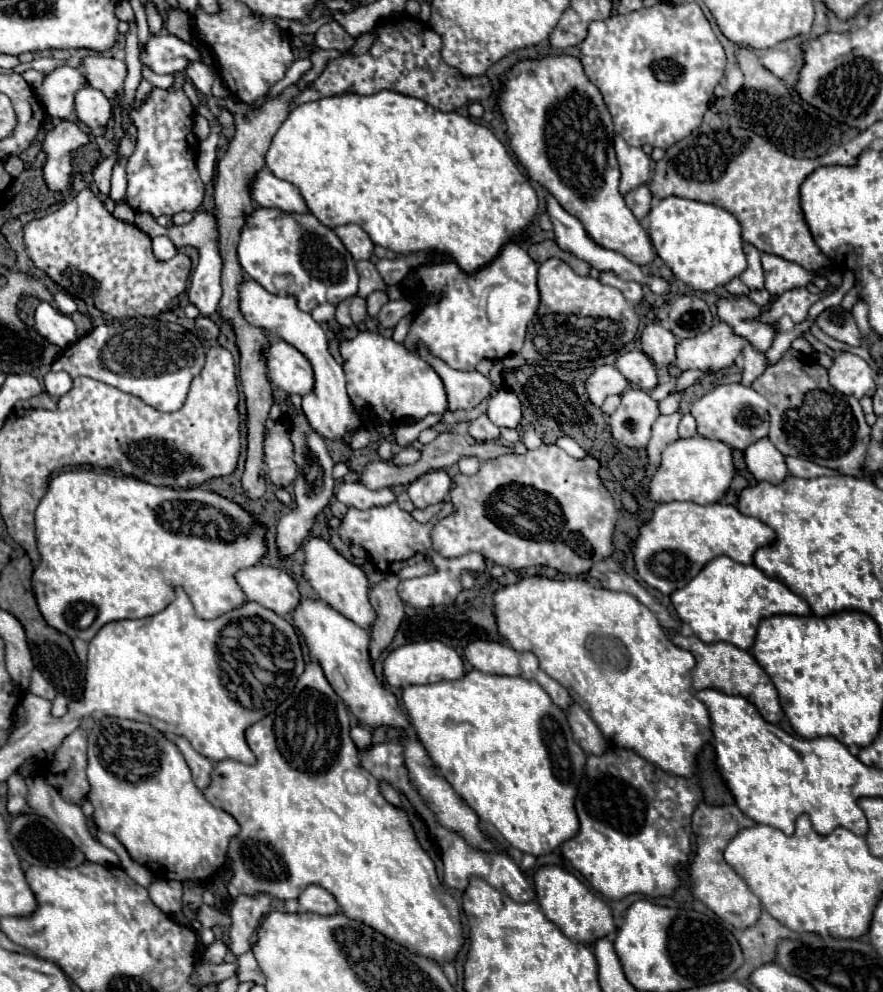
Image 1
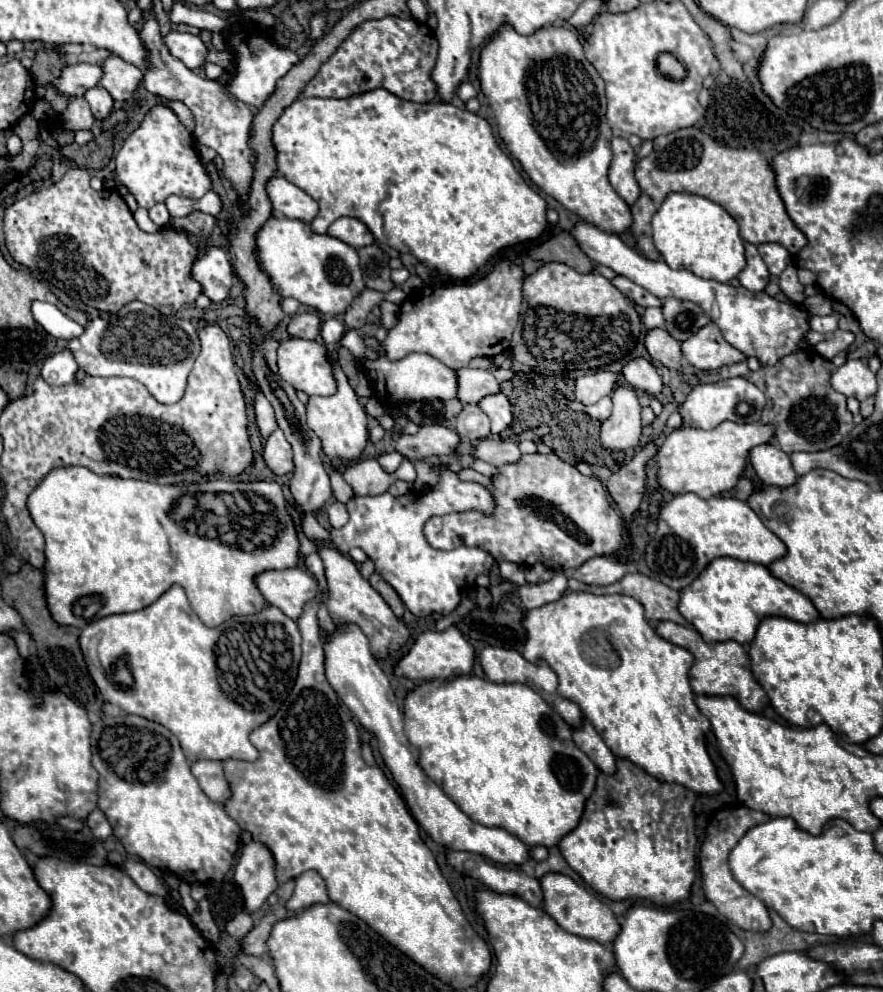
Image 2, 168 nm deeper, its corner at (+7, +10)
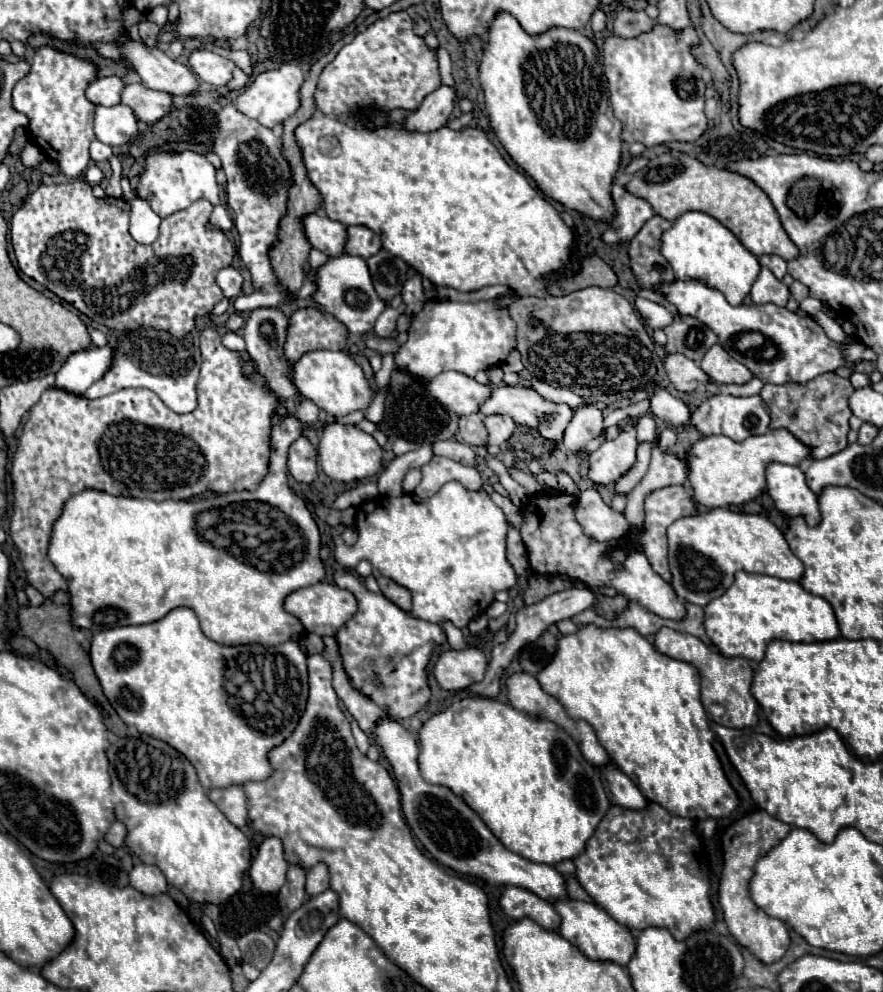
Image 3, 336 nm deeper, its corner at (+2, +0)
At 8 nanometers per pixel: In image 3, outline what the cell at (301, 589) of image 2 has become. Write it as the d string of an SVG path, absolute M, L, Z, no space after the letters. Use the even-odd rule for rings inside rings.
M319 582L319 584L291 592L285 598L283 608L289 614L293 614L303 624L303 628L307 632L313 632L313 634L319 634L319 636L325 636L325 634L333 636L337 632L337 628L343 626L345 620L349 620L349 616L353 616L353 612L357 612L357 602L355 602L355 596L349 590L341 590L335 584Z

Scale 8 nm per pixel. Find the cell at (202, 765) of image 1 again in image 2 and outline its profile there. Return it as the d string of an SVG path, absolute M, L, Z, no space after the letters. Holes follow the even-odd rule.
M200 760L192 764L192 774L196 776L200 788L204 790L204 794L218 804L224 804L232 792L228 786L228 780L224 778L224 768L222 762L214 762L214 760Z

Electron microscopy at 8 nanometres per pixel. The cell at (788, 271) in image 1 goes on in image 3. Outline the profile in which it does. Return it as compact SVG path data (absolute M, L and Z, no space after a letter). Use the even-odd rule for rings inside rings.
M759 256L759 264L767 266L779 280L783 280L783 276L787 274L787 262L781 256Z

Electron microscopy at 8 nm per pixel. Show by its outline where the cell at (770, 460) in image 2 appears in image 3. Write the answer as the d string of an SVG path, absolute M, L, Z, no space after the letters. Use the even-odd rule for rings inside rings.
M773 462L765 470L767 492L773 498L777 510L787 516L805 516L807 524L817 524L821 520L817 496L805 484L803 470L791 464Z

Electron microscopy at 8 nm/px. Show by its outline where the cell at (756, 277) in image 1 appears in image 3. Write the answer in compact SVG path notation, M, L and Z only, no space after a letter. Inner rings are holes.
M761 268L757 280L753 282L753 288L751 288L751 300L755 304L777 304L777 306L785 306L787 300L789 300L789 288L777 280L773 276L773 272L769 272L769 268Z

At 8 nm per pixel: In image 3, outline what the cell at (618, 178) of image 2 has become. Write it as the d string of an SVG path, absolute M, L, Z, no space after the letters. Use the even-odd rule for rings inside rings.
M613 184L613 200L617 216L609 224L609 230L603 234L603 240L607 244L631 240L641 230L645 220L649 220L649 216L655 214L647 200L633 196L623 184Z

